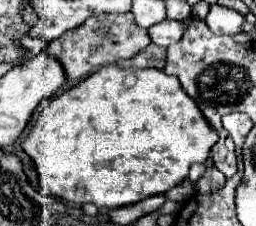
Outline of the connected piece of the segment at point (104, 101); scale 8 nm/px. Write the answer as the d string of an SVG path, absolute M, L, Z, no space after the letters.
M108 64L104 68L100 68L96 74L88 76L86 80L82 80L80 84L76 84L74 88L70 88L68 92L64 92L62 96L54 98L54 100L48 100L44 102L38 110L42 110L38 114L38 120L34 122L30 134L22 140L22 148L24 152L34 160L36 164L36 170L38 170L38 180L44 188L50 190L52 196L64 200L64 202L70 202L70 204L86 204L86 202L92 202L96 204L98 208L106 208L106 210L112 210L112 208L120 208L120 206L128 206L128 204L134 204L134 202L140 202L142 198L150 198L150 196L156 196L156 194L164 194L168 192L170 188L174 186L180 186L186 178L188 178L188 170L194 162L198 164L204 164L210 156L210 150L212 146L216 144L218 140L218 134L216 130L206 122L206 118L202 118L202 112L198 110L198 106L192 102L192 98L182 90L178 78L174 76L168 76L164 74L162 70L156 70L156 68L146 68L146 70L124 70L116 64Z

